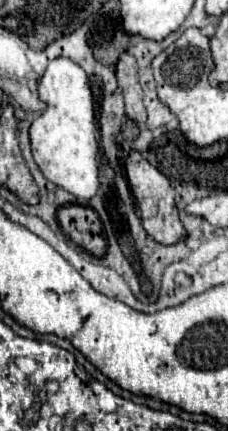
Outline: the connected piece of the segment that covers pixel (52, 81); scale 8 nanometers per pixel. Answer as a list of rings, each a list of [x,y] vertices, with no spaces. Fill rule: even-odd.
[[[55,58],[39,80],[39,98],[47,104],[47,110],[33,120],[29,130],[33,158],[49,182],[87,202],[99,190],[99,172],[95,160],[99,146],[95,138],[97,126],[93,96],[85,70],[81,70],[81,66],[69,58]]]

